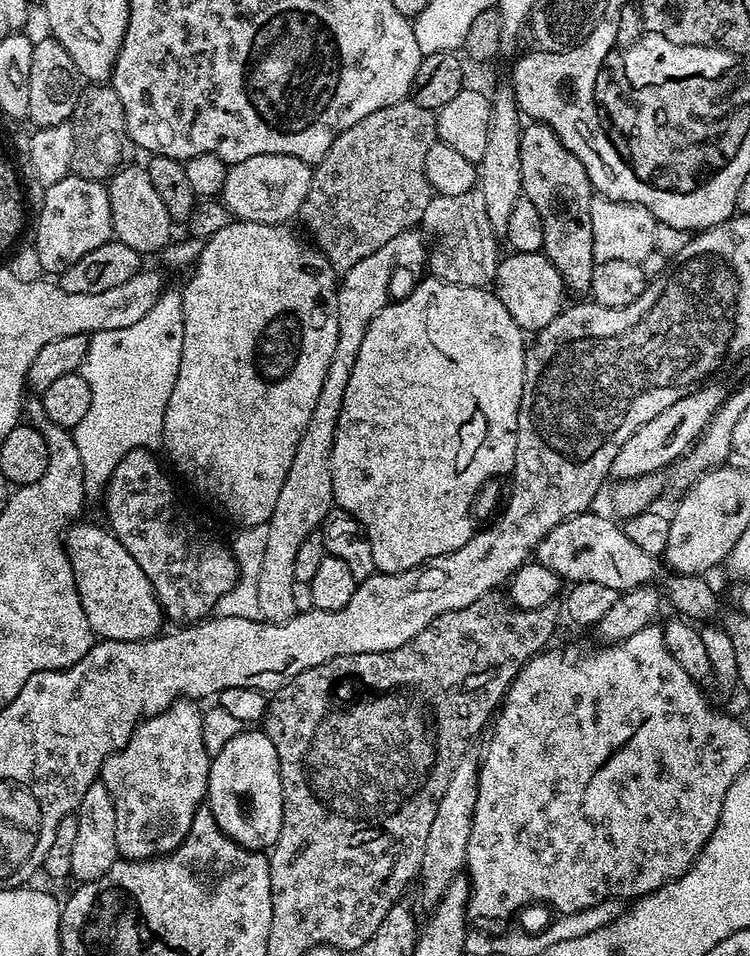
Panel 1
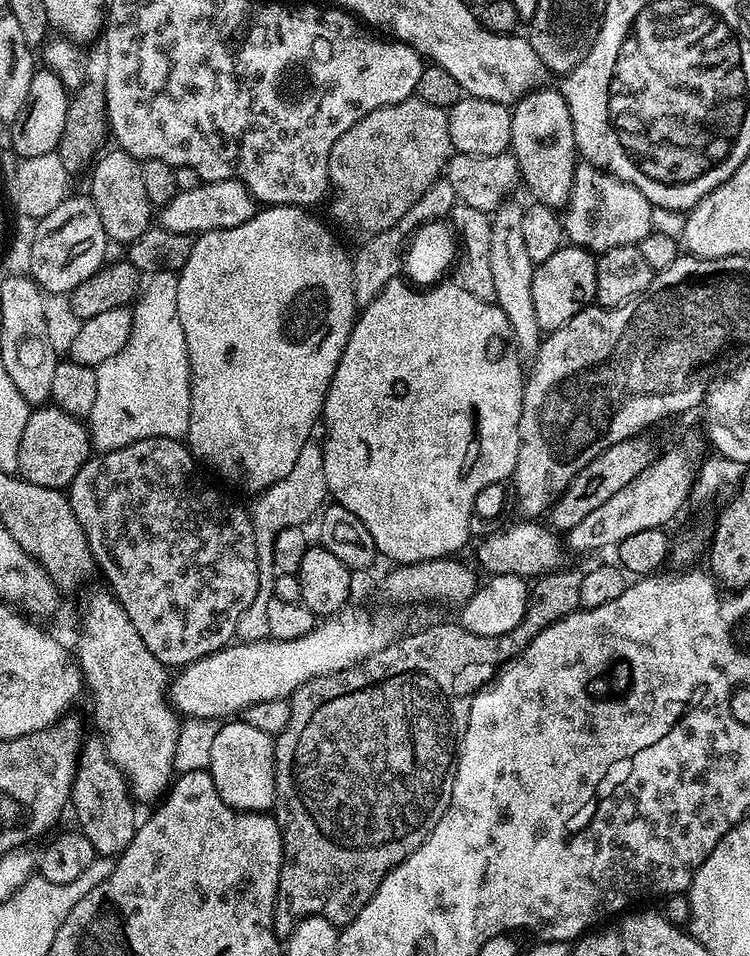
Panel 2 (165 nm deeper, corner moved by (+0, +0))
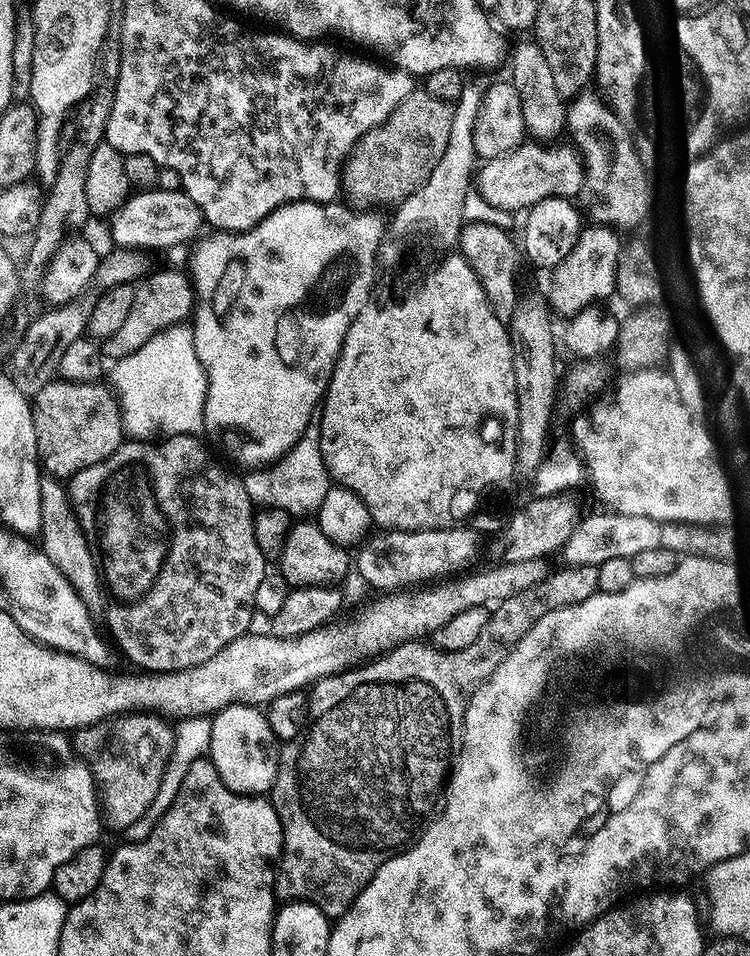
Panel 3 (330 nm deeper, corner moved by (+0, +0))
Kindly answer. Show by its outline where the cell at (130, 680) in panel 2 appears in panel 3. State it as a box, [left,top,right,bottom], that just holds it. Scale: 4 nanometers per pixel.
[38,478,102,606]

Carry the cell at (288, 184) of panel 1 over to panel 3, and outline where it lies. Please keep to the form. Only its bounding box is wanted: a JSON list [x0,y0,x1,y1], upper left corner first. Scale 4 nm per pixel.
[111,190,202,248]

